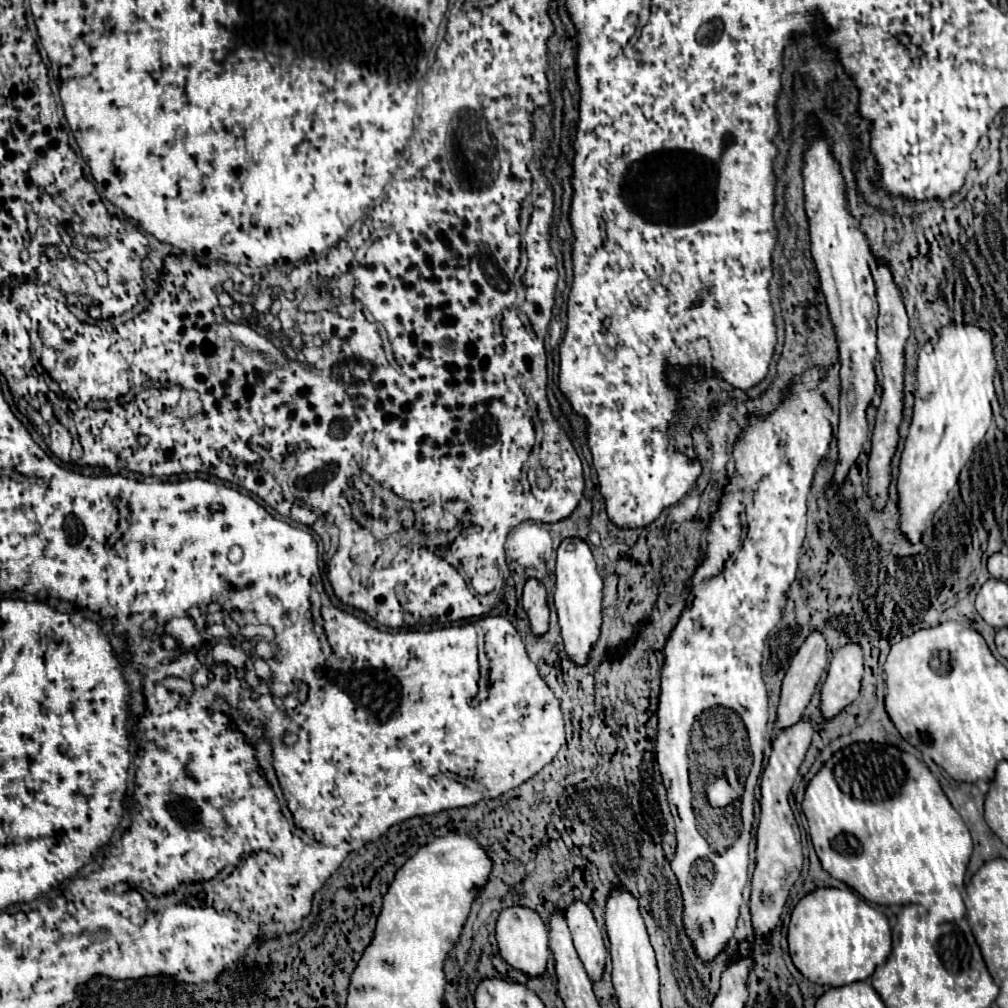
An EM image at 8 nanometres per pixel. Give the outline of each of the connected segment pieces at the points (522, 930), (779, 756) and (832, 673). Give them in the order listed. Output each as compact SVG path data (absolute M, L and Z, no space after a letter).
M522 906L502 910L496 922L496 940L498 940L500 956L514 970L526 974L528 978L540 978L546 972L546 964L552 956L552 952L548 952L548 930L534 910Z
M806 720L782 730L772 740L772 756L768 766L762 772L762 814L756 832L756 868L752 876L752 894L750 894L750 914L752 928L756 938L764 940L780 922L780 914L788 900L790 888L800 878L802 870L802 844L800 844L800 828L796 824L794 812L790 808L790 790L798 776L798 768L806 756L806 750L812 740L812 726Z
M848 644L840 648L832 662L820 692L820 714L824 720L836 718L848 704L858 698L860 680L864 674L862 648Z

